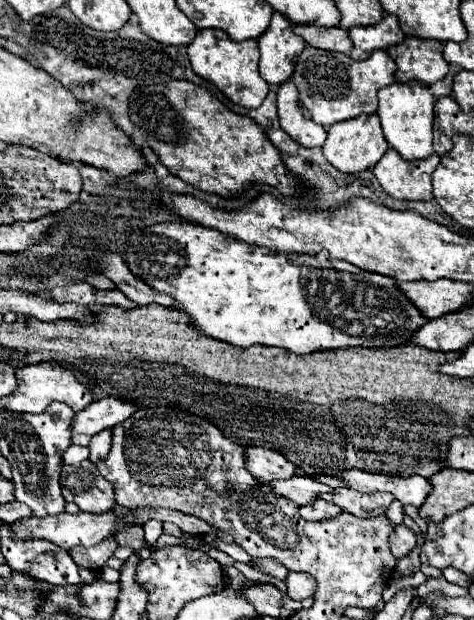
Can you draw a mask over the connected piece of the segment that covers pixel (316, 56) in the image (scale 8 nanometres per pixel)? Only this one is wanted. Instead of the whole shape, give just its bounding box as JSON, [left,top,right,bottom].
[291,46,395,128]

